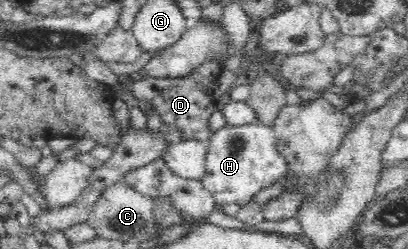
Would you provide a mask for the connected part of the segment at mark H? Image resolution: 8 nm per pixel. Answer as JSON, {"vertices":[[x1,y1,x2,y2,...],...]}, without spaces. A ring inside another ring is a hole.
{"vertices":[[256,121,252,124,232,125,226,124,216,130,209,139,209,147,205,156,205,173,201,180,206,191,210,192,217,205,239,204,244,206,254,200,261,190,272,187,285,180,290,169,286,157,276,147,276,135,271,126]]}

